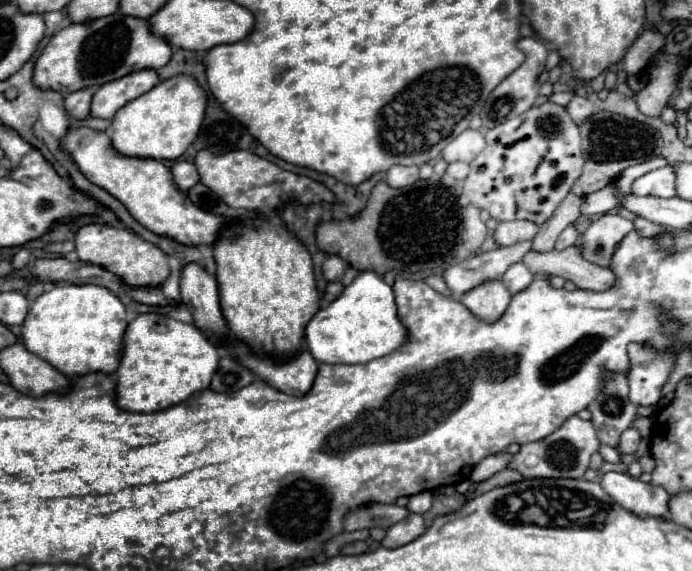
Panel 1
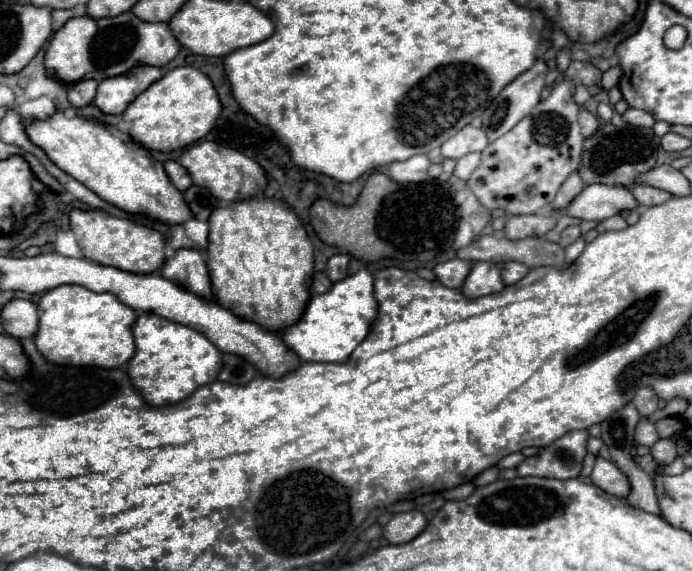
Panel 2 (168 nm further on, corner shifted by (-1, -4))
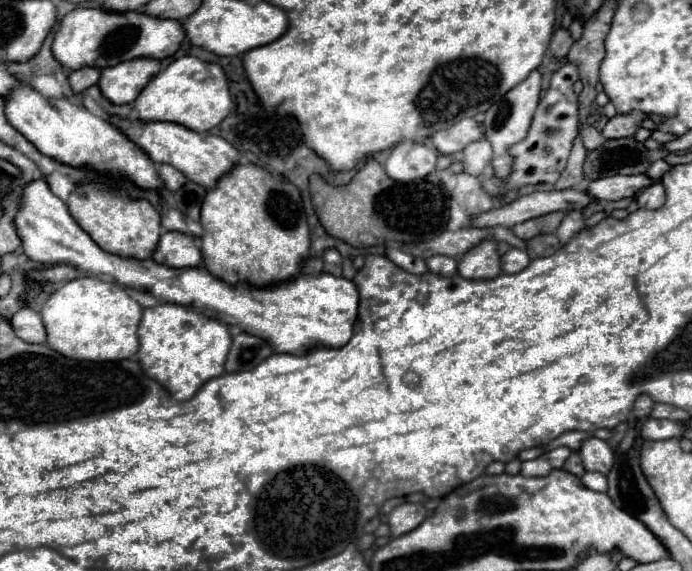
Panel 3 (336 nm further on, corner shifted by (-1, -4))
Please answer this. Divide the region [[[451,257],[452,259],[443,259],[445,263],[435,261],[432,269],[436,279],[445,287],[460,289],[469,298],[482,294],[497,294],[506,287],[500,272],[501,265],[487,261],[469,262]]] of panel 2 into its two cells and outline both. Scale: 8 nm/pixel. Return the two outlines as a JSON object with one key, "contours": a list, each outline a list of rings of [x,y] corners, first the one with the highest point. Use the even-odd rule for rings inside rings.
{"contours":[[[[454,256],[451,257],[452,259],[448,257],[443,259],[445,263],[441,263],[439,260],[435,261],[432,271],[434,271],[436,279],[445,287],[460,289],[465,281],[466,274],[469,274],[472,262],[458,260]]],[[[472,262],[469,274],[466,274],[460,290],[469,298],[476,298],[482,294],[499,293],[506,287],[502,280],[500,268],[501,265],[492,262]]]]}

